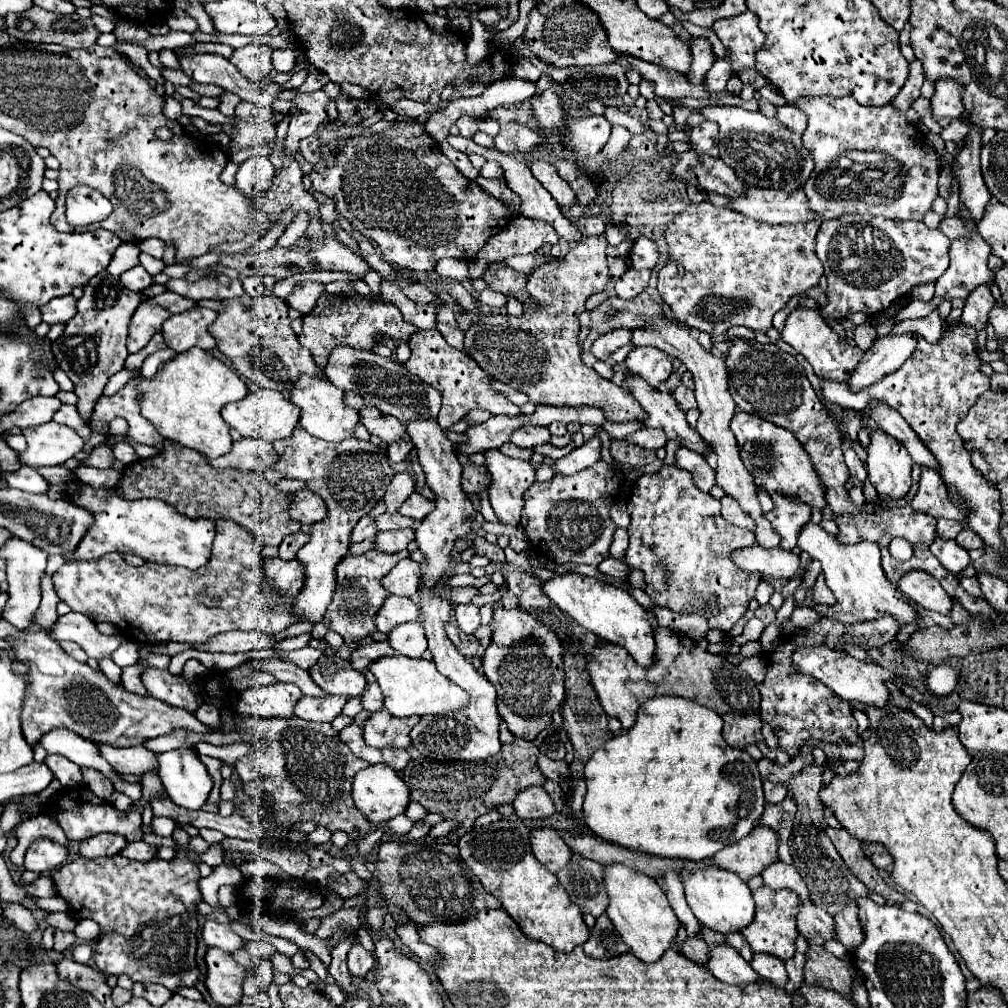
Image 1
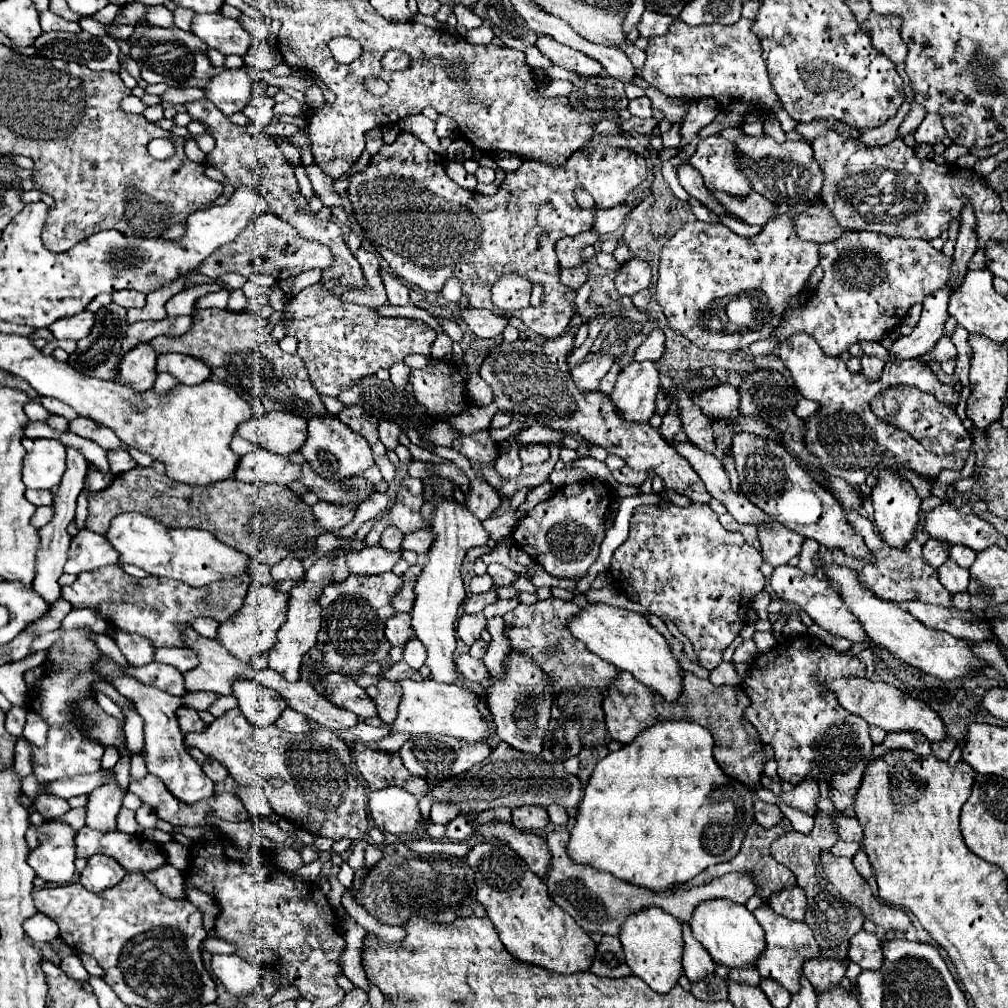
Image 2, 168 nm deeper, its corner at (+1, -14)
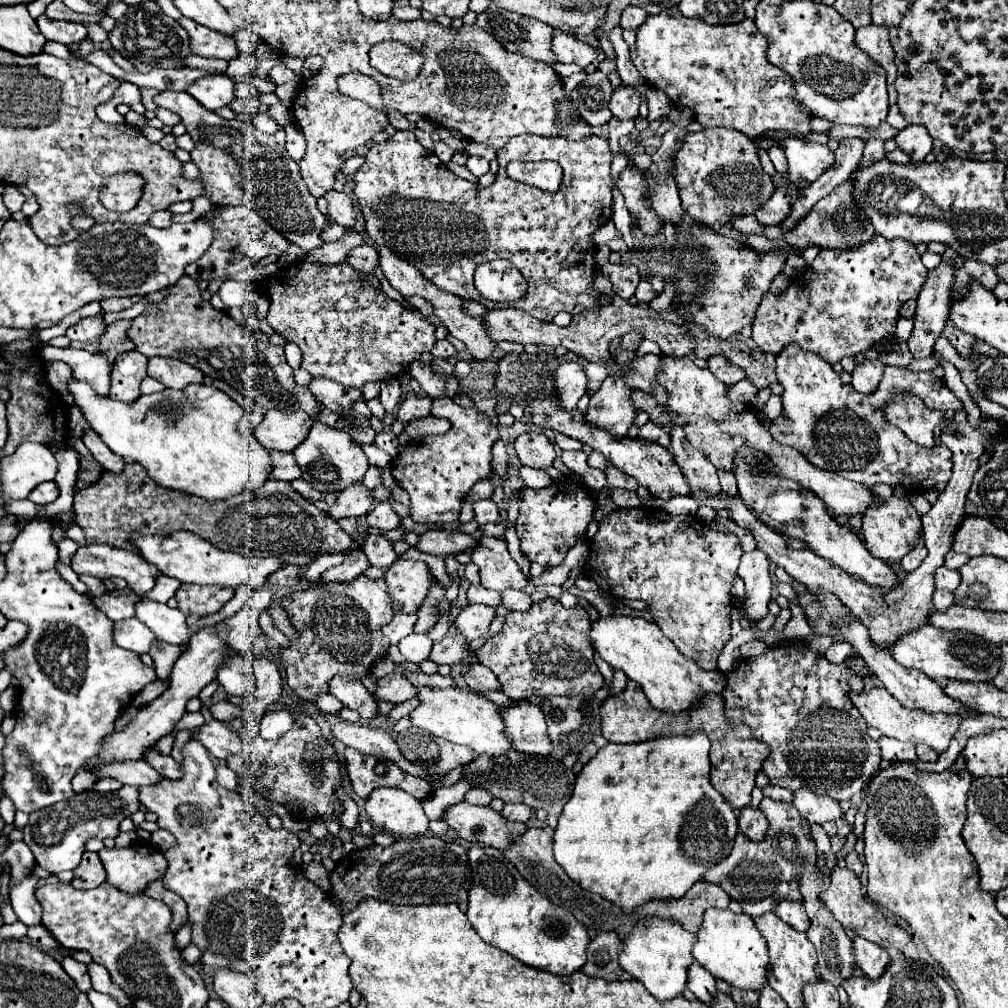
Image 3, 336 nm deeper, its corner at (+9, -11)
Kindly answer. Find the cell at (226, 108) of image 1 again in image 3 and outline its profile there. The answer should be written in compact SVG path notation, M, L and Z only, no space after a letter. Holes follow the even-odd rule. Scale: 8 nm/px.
M212 74L196 80L192 86L188 86L186 92L194 96L204 108L218 110L222 106L230 106L230 102L236 98L234 86L236 86L234 78L226 74Z

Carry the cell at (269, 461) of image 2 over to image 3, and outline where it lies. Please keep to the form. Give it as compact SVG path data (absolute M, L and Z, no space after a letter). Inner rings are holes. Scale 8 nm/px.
M272 450L270 458L272 458L272 470L270 470L270 478L272 480L292 482L292 480L296 480L296 478L302 476L302 470L296 464L296 460L294 460L292 454L282 454L282 452Z

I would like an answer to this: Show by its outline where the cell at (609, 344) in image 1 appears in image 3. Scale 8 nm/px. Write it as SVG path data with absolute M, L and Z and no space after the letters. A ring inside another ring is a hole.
M564 362L556 370L554 380L556 380L556 388L560 392L562 408L572 410L576 406L576 402L586 394L588 378L586 378L584 366L578 362Z

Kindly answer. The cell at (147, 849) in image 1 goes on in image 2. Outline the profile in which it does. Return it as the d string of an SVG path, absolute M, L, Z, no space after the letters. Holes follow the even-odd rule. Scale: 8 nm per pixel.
M162 865L158 871L150 871L144 873L146 879L150 883L154 883L158 887L158 891L162 895L166 895L168 899L186 899L186 891L184 891L184 875L172 867L172 865Z

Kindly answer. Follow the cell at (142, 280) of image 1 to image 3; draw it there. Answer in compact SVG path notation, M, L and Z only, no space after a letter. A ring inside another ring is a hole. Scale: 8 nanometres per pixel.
M106 298L106 300L100 302L104 312L120 312L120 310L130 308L132 304L134 304L132 298Z

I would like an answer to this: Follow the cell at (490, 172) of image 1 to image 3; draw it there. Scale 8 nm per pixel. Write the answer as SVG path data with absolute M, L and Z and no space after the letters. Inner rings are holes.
M470 156L468 162L466 162L466 168L468 168L476 178L480 178L482 174L488 172L488 160L478 158L478 156Z

